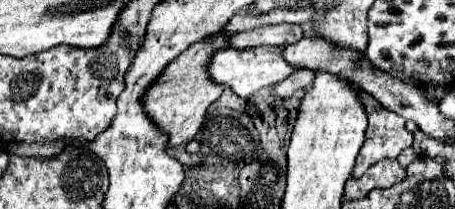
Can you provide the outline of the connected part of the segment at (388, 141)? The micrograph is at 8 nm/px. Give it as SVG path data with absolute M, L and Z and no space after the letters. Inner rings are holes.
M358 90L358 98L368 116L366 140L358 152L352 178L360 178L372 164L384 158L396 158L404 148L412 146L412 132L406 130L406 120L396 112L386 110L374 96Z

